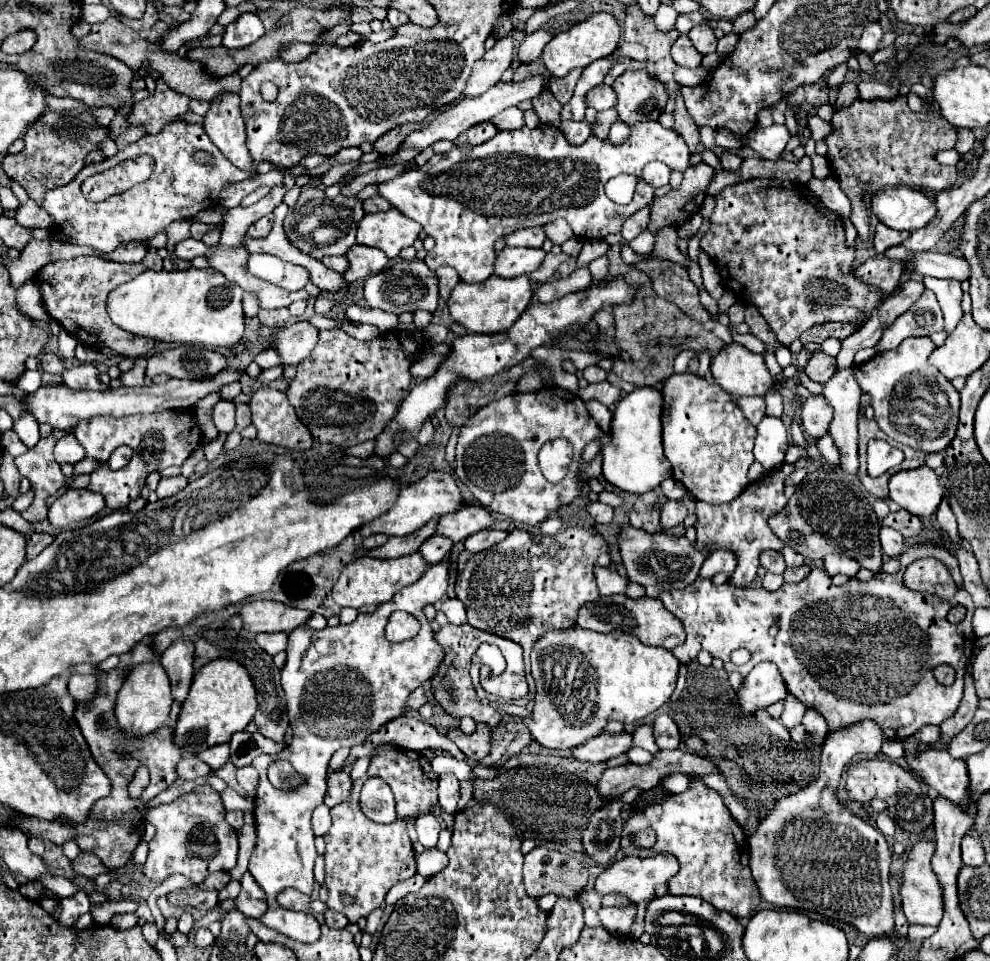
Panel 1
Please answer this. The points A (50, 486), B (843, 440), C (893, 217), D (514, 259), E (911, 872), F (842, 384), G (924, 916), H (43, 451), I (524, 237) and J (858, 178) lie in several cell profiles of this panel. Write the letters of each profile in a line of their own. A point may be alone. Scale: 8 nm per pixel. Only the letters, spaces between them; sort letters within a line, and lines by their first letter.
A H
B F
C
D
E G
I
J

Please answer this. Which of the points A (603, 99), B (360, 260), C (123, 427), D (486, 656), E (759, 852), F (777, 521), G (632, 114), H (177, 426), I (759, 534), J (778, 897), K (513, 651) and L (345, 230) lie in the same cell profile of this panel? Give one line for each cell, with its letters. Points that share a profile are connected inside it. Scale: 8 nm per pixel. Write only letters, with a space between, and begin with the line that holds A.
A
B
C H
D
E J
F
G
I
K
L

